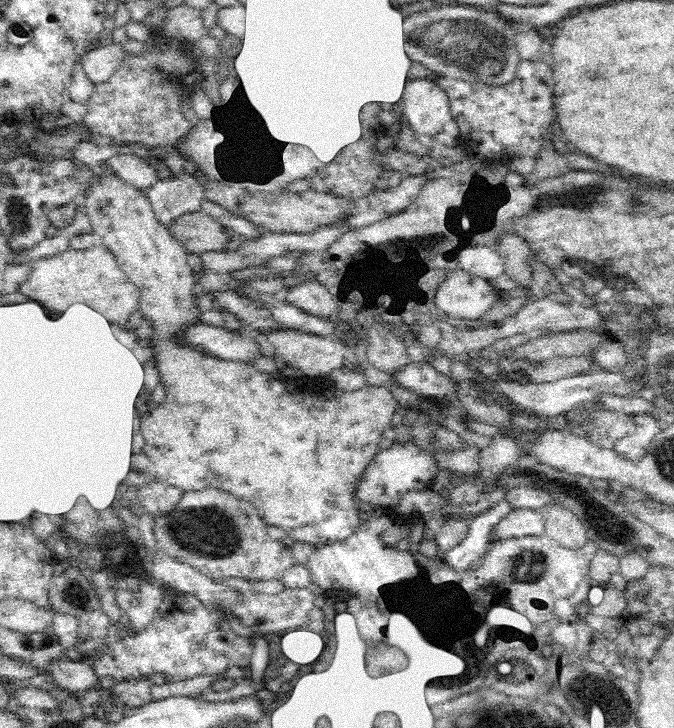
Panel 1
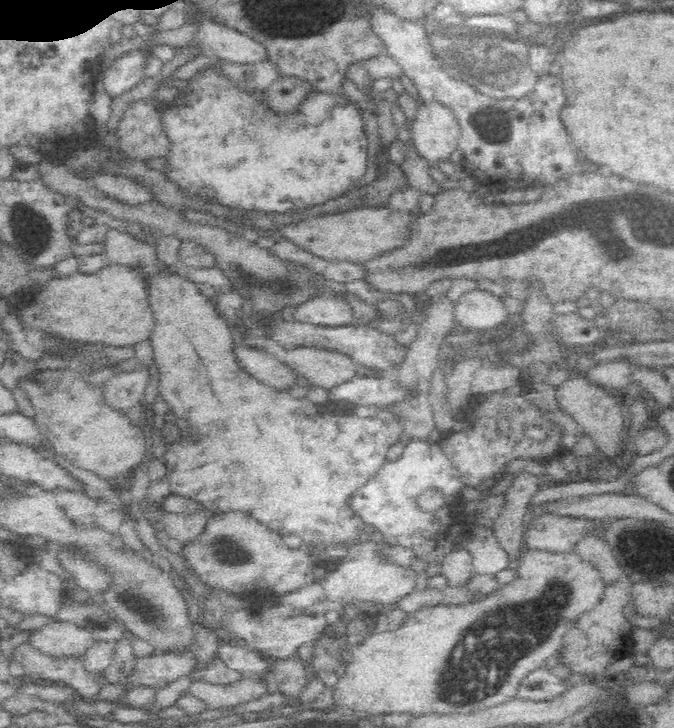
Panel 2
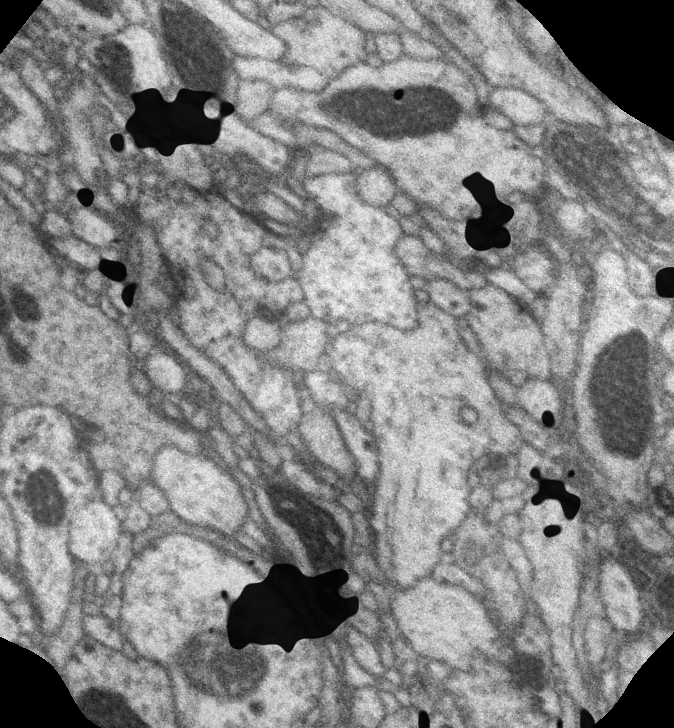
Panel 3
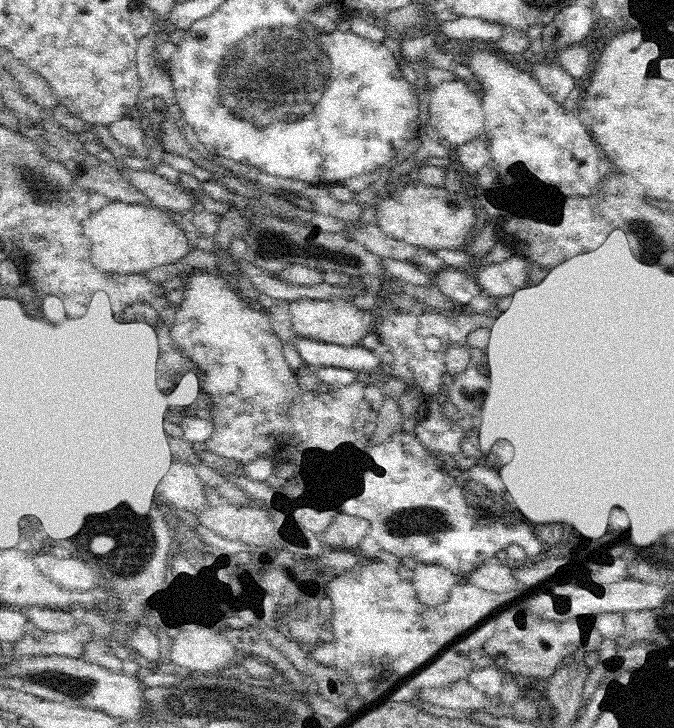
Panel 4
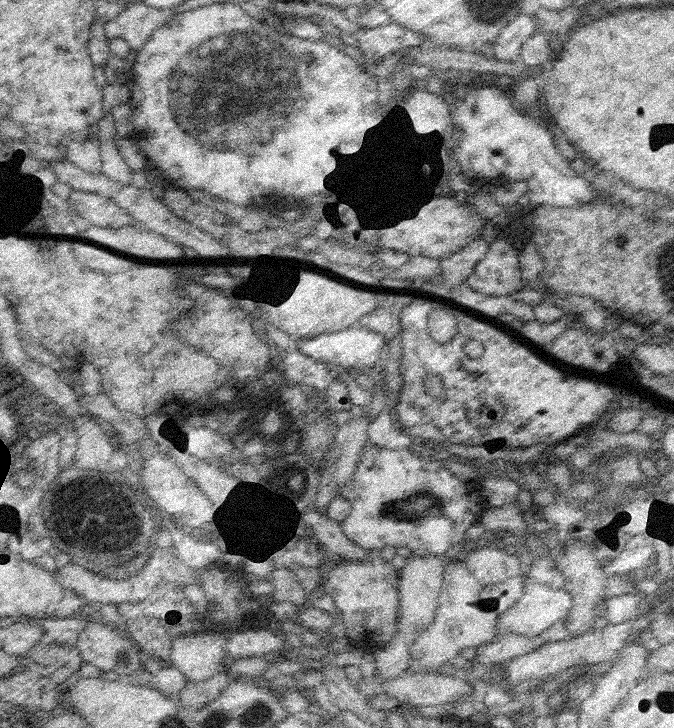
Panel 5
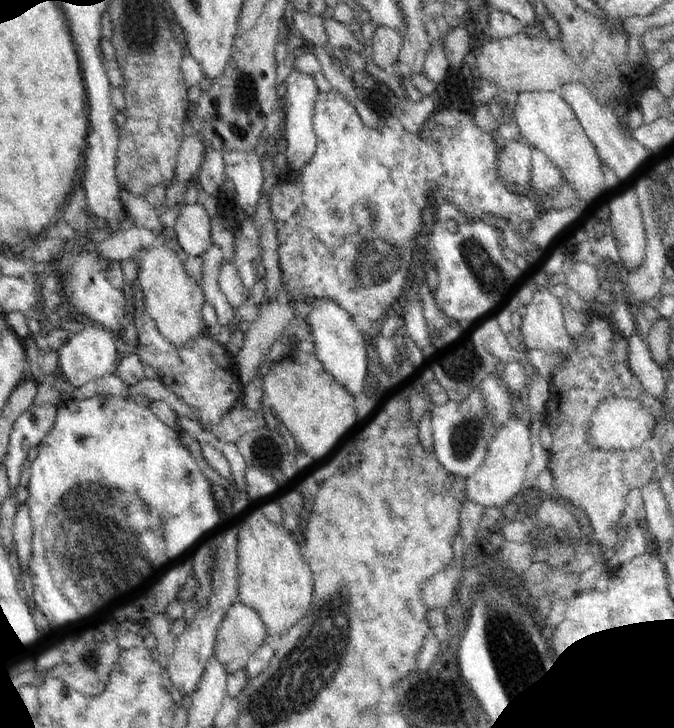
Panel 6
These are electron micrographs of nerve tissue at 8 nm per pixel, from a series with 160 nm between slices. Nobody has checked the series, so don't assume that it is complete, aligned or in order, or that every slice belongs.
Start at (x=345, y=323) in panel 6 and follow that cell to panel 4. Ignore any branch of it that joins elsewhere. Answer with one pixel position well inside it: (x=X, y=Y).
(x=360, y=359)

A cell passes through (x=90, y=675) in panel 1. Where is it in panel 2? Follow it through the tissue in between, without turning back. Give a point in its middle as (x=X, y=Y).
(x=68, y=671)

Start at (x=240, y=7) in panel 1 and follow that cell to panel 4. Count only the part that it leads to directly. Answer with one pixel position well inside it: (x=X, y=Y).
(x=184, y=15)

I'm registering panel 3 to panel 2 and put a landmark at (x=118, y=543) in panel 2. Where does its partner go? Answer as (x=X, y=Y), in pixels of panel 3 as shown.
(x=599, y=444)

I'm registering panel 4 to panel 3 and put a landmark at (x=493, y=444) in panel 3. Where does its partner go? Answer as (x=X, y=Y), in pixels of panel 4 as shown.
(x=180, y=412)

